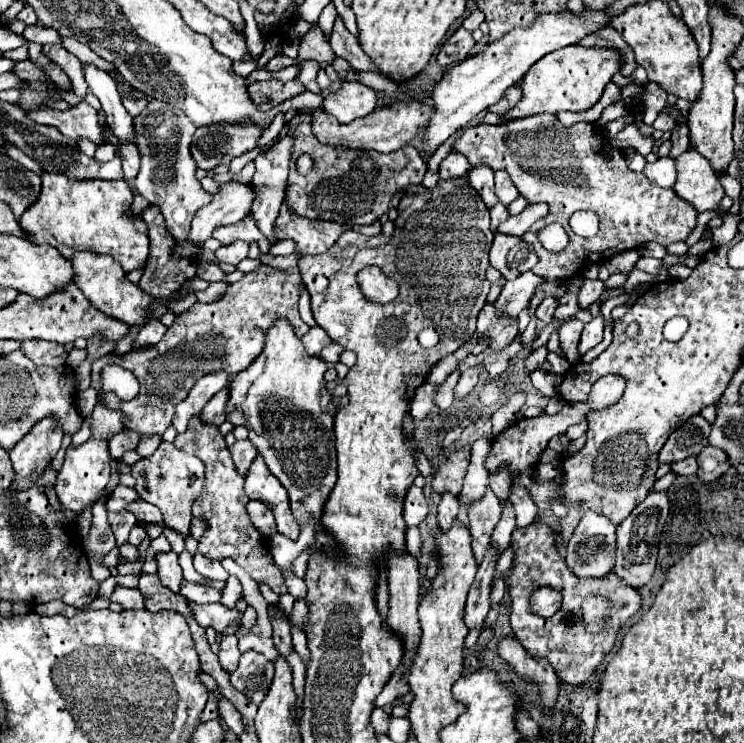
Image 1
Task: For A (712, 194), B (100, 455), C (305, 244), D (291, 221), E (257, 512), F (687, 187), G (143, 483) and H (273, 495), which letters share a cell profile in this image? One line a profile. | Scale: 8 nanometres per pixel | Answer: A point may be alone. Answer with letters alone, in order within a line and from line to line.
A F
B
C D
E
G
H

